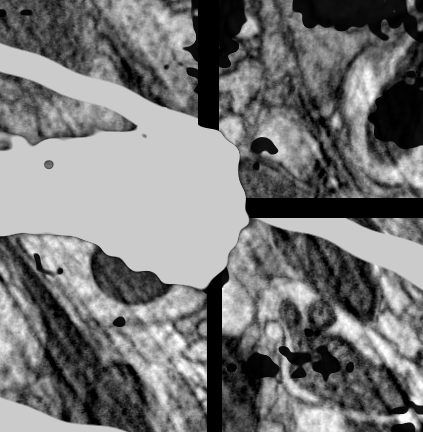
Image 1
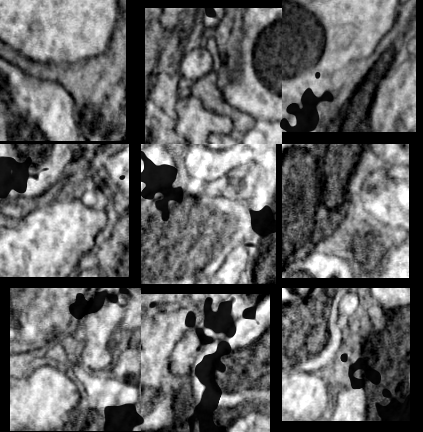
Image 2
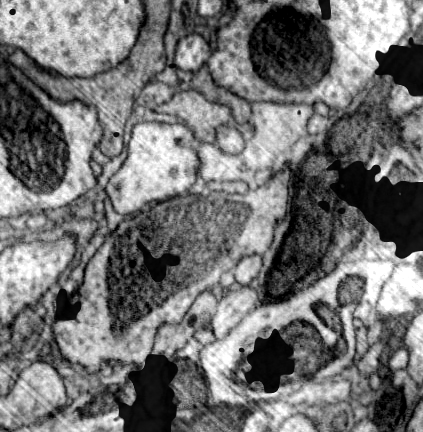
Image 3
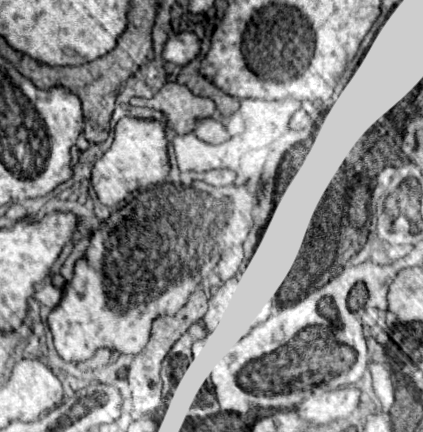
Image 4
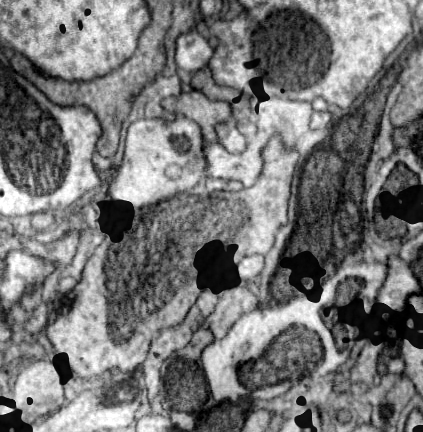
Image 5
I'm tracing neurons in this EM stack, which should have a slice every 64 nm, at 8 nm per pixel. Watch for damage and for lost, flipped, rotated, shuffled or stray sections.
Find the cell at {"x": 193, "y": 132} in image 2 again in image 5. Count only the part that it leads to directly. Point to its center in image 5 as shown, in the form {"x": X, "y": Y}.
{"x": 195, "y": 106}

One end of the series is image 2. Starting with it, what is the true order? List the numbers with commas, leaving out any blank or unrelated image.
2, 1, 4, 3, 5

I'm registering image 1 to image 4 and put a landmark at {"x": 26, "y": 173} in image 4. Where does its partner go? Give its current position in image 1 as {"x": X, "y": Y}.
{"x": 389, "y": 160}

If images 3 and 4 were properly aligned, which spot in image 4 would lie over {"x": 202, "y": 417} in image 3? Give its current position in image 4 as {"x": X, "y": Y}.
{"x": 210, "y": 422}

